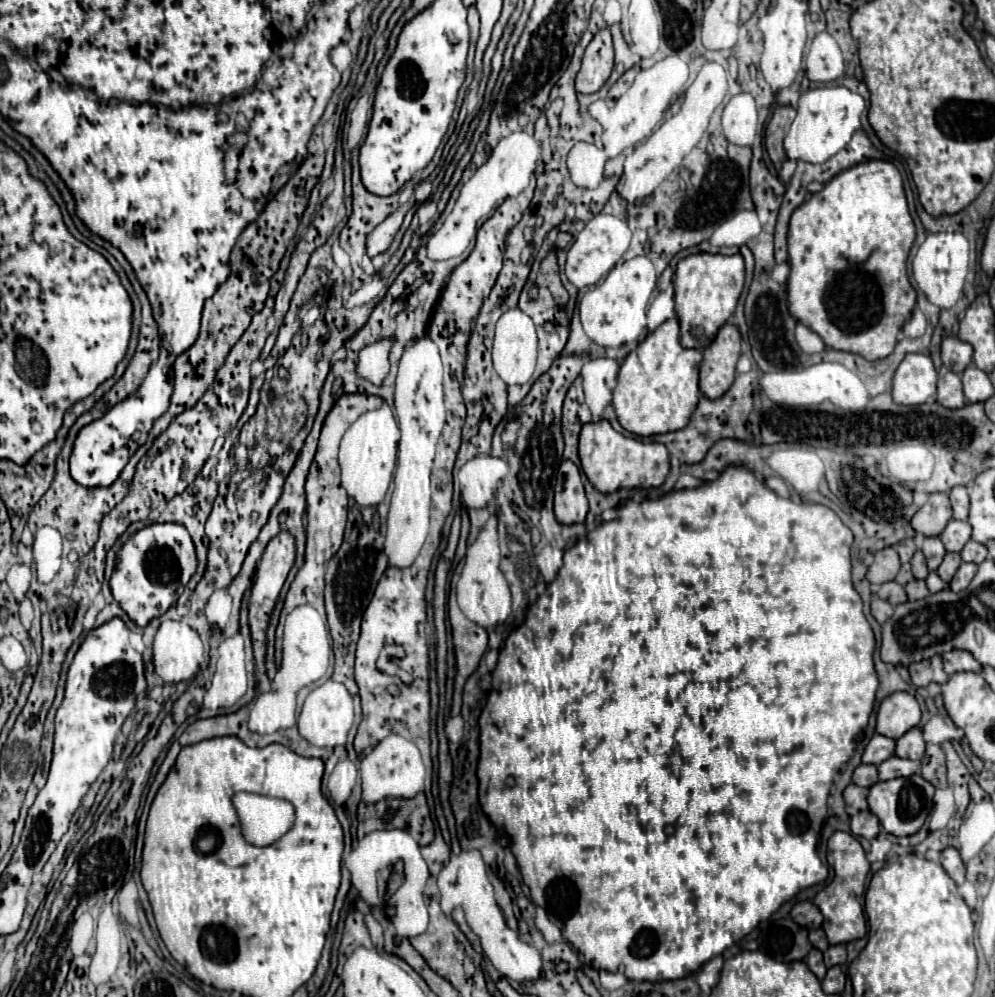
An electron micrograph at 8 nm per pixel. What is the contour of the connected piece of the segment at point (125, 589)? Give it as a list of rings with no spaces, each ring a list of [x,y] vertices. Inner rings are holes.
[[[152,523],[130,537],[118,551],[118,563],[110,577],[112,595],[128,617],[138,627],[144,627],[178,601],[190,577],[196,573],[196,563],[196,547],[186,527],[178,523]]]

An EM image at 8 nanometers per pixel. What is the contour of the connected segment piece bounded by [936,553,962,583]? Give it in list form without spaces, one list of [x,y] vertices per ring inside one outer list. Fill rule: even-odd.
[[[946,553],[946,557],[944,557],[944,561],[942,561],[942,565],[938,567],[938,575],[946,581],[946,583],[950,583],[950,579],[954,577],[954,573],[958,571],[958,567],[960,567],[960,555],[958,553]]]

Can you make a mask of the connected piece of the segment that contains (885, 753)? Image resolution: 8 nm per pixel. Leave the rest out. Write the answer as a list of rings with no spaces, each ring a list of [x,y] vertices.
[[[876,733],[876,735],[870,739],[870,743],[866,745],[866,749],[864,749],[862,763],[880,765],[882,761],[886,761],[888,757],[894,755],[894,747],[896,747],[896,741],[894,741],[894,739],[888,739],[888,737]]]

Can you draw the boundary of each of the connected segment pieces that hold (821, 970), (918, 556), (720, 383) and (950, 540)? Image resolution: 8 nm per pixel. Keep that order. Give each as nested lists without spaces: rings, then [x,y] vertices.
[[[812,949],[812,951],[806,955],[804,963],[808,965],[808,969],[810,969],[818,979],[824,979],[824,975],[826,975],[826,965],[824,965],[822,953],[820,953],[818,949]]]
[[[920,549],[914,553],[914,557],[912,557],[910,563],[912,563],[912,573],[914,573],[914,577],[916,577],[916,579],[926,579],[928,569],[926,569],[926,561],[924,561],[924,555],[922,555]]]
[[[736,325],[720,327],[716,339],[704,349],[700,365],[700,391],[708,399],[724,395],[736,375],[736,361],[740,357],[740,333]]]
[[[952,519],[938,537],[942,539],[946,551],[962,551],[962,547],[970,539],[970,533],[972,533],[972,527],[966,521]]]

